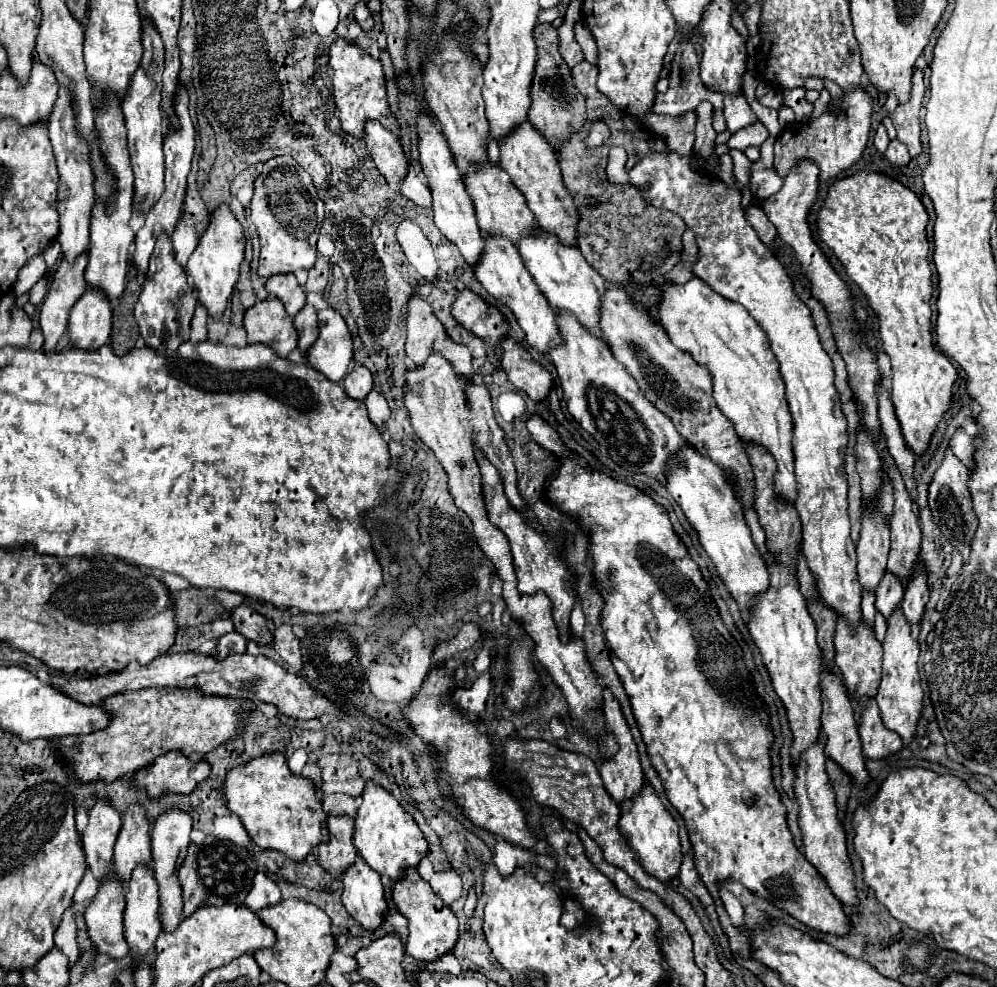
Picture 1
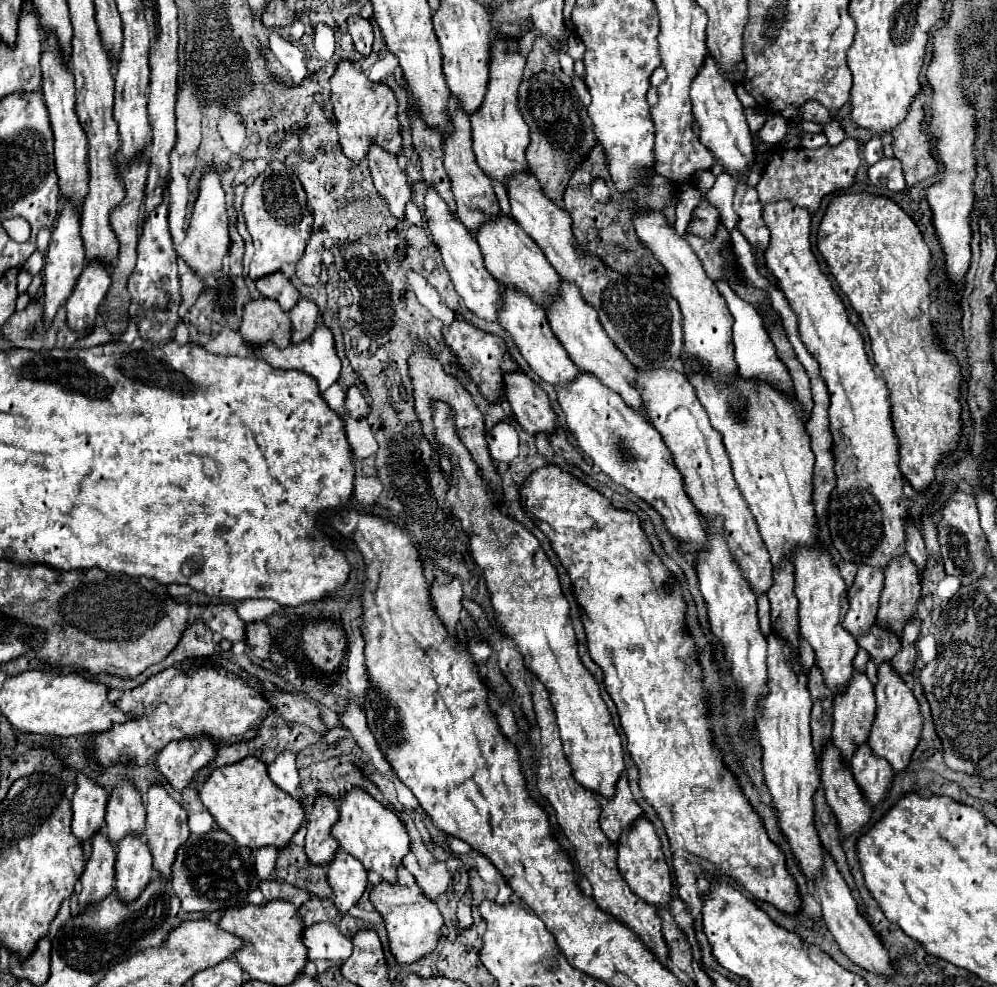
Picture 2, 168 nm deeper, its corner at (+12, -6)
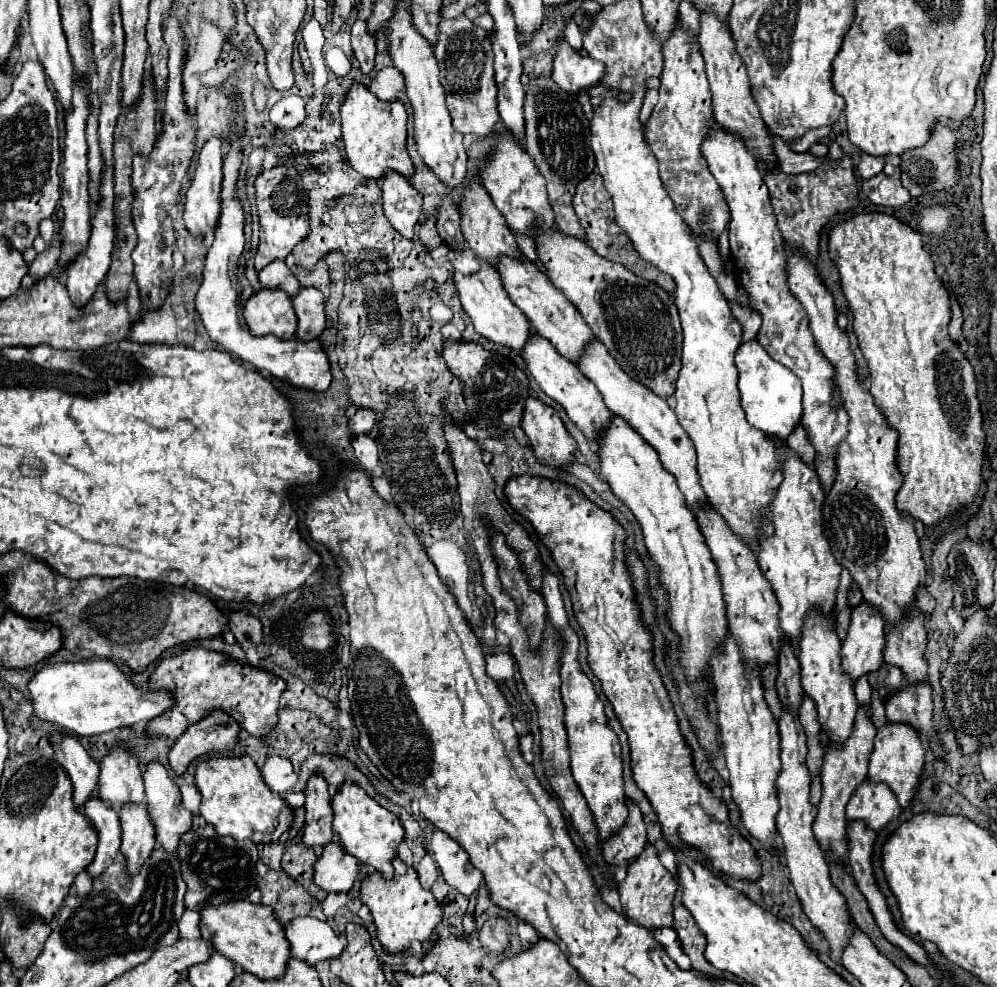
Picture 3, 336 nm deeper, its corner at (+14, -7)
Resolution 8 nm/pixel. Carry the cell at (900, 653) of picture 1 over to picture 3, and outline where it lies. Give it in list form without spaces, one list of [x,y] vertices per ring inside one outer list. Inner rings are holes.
[[[893,722],[877,730],[875,748],[869,760],[869,780],[889,784],[901,808],[909,808],[913,804],[913,798],[923,778],[923,764],[925,764],[925,746],[915,730],[909,730],[909,726]]]

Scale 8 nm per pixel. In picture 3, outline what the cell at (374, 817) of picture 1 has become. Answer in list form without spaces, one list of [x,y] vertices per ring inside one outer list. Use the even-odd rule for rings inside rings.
[[[345,782],[333,794],[331,806],[333,806],[333,814],[335,814],[333,830],[337,832],[337,836],[341,840],[341,846],[349,854],[353,854],[361,864],[373,866],[385,878],[393,878],[391,860],[395,858],[397,846],[405,836],[399,818],[393,812],[389,812],[383,806],[379,806],[373,798],[369,798],[365,794],[365,790],[361,790],[361,786],[357,786],[353,782]]]

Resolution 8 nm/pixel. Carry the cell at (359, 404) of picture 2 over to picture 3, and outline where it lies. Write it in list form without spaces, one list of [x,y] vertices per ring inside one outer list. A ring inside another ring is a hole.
[[[359,408],[351,418],[351,432],[353,434],[369,434],[375,424],[375,414],[369,408]]]

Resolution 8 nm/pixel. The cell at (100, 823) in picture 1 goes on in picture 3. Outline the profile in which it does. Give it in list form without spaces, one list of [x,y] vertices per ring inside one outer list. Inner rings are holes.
[[[51,732],[47,734],[47,738],[55,750],[55,760],[67,770],[73,782],[73,800],[77,808],[83,810],[83,804],[87,802],[87,798],[95,794],[99,766],[79,744],[77,738],[65,736],[61,732]]]

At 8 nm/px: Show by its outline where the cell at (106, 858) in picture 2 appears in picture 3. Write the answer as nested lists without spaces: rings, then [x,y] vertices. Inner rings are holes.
[[[93,796],[85,802],[85,816],[93,822],[97,834],[99,834],[99,846],[95,860],[87,866],[87,872],[91,878],[99,876],[105,866],[115,862],[119,856],[119,846],[121,846],[121,826],[119,826],[119,816],[117,812],[111,810],[109,804],[101,802],[101,798]]]

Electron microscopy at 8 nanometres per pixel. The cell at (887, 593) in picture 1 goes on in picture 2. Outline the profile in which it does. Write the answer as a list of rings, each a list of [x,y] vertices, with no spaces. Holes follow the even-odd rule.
[[[877,621],[875,625],[871,625],[871,633],[867,633],[867,637],[859,637],[857,643],[859,647],[869,651],[875,665],[893,659],[893,655],[899,651],[899,637],[895,637],[895,633],[883,633]]]

